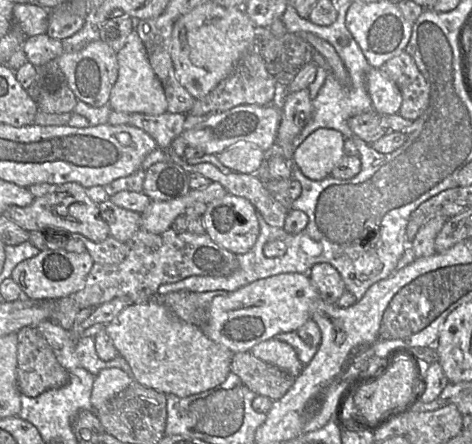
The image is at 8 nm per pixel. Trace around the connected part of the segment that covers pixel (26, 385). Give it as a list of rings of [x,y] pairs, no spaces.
[[[24,327],[17,334],[17,386],[23,396],[37,397],[44,391],[64,386],[68,371],[58,362],[45,337],[36,327]]]

